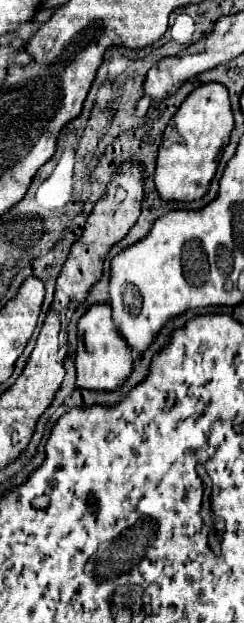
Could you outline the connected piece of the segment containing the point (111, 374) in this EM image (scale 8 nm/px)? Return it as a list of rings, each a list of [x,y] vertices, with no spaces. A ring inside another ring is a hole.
[[[110,305],[88,309],[78,323],[78,351],[76,351],[76,387],[88,391],[116,391],[124,385],[132,371],[132,357],[116,329],[112,327]]]

